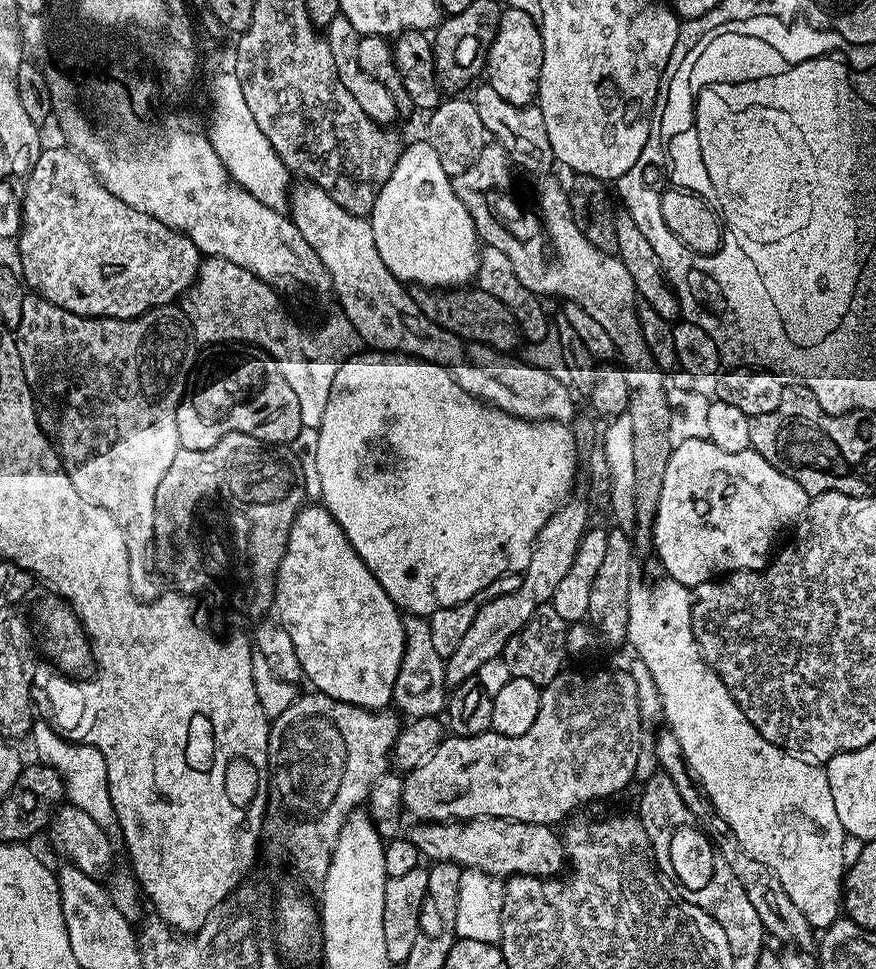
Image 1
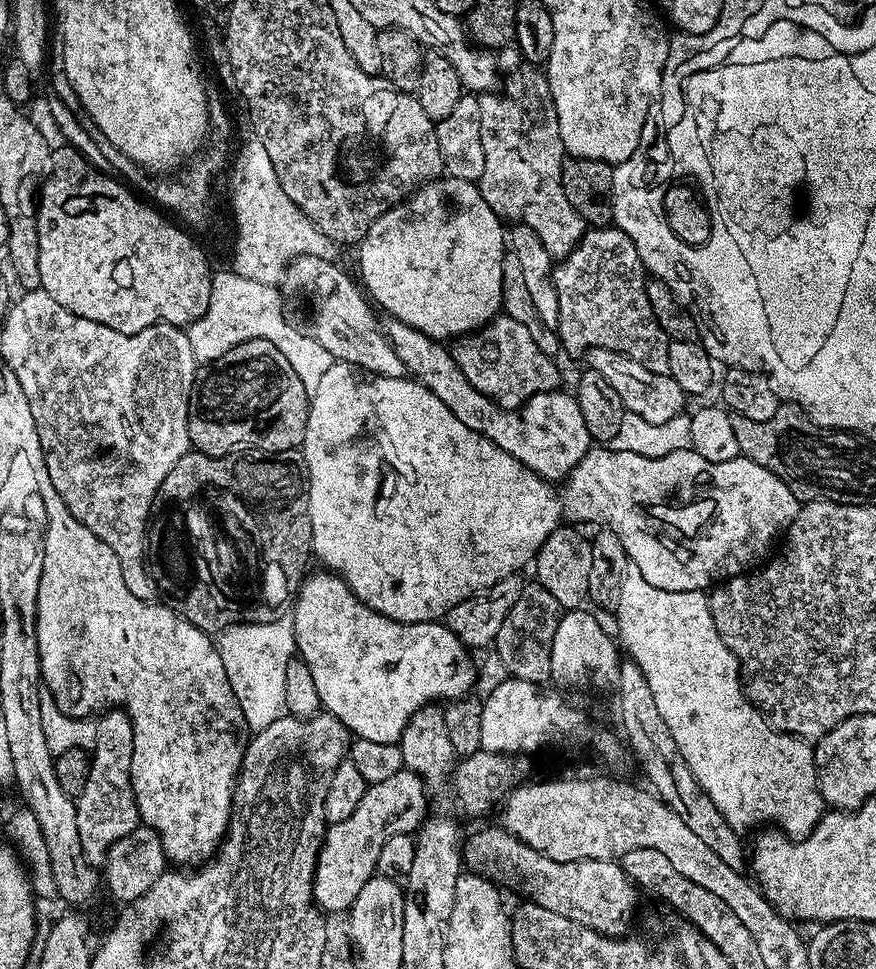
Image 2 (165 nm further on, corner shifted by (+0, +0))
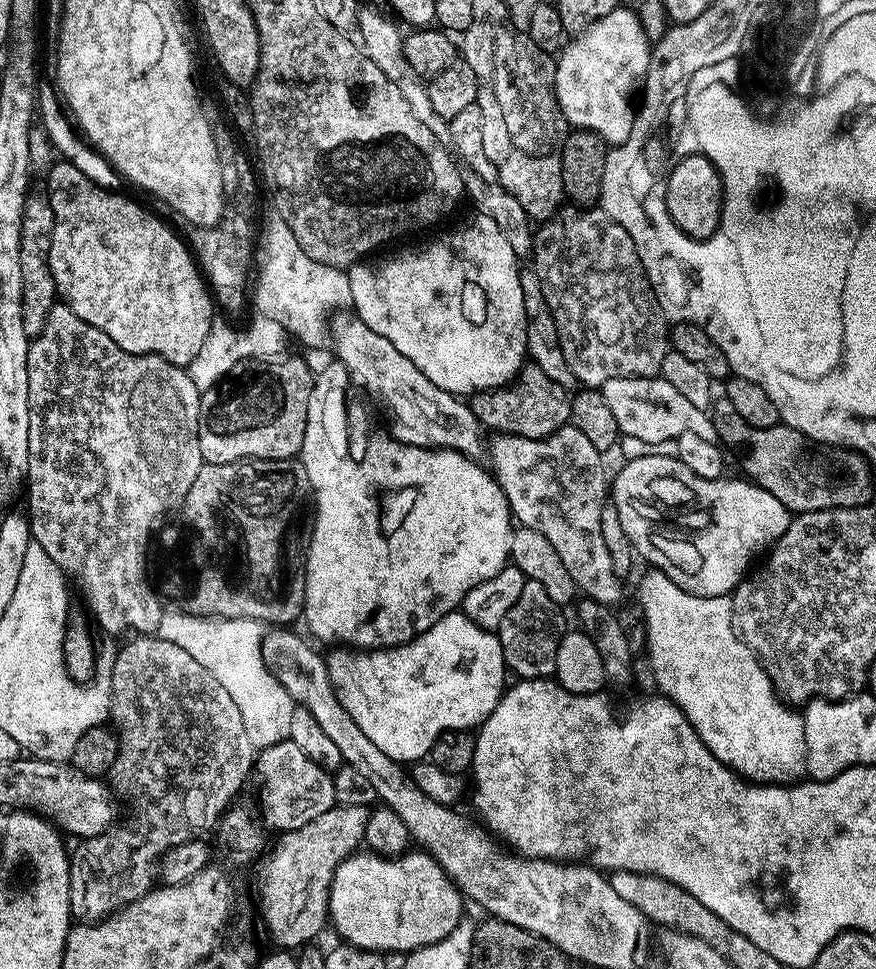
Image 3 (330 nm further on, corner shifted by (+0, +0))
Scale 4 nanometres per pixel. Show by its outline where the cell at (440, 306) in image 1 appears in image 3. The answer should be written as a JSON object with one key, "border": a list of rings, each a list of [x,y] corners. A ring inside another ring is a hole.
{"border":[[[525,363],[520,369],[518,379],[511,386],[495,389],[491,392],[477,392],[471,397],[470,407],[485,429],[506,436],[521,436],[535,440],[547,440],[550,434],[565,427],[572,418],[572,401],[569,389],[558,386],[538,366]]]}

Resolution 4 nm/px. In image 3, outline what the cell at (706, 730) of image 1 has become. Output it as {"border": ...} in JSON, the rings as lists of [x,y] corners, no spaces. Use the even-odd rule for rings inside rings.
{"border":[[[648,570],[636,588],[640,612],[644,615],[644,636],[648,639],[648,664],[659,695],[677,704],[694,726],[698,738],[738,776],[762,784],[796,782],[807,766],[806,730],[803,715],[778,695],[758,657],[740,638],[732,619],[728,596],[699,596],[680,588],[664,572]]]}

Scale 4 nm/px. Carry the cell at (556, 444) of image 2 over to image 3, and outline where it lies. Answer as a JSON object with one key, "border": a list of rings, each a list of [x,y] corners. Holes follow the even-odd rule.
{"border":[[[565,426],[547,440],[522,438],[521,436],[506,436],[496,434],[490,440],[490,456],[496,459],[494,476],[500,482],[500,489],[508,499],[508,511],[512,513],[515,523],[521,528],[536,530],[549,541],[562,558],[562,563],[569,571],[570,578],[577,589],[587,599],[596,600],[600,604],[616,606],[624,596],[622,576],[615,572],[614,562],[606,541],[602,536],[602,510],[610,496],[610,480],[604,477],[604,459],[601,452],[582,434],[582,430]]]}

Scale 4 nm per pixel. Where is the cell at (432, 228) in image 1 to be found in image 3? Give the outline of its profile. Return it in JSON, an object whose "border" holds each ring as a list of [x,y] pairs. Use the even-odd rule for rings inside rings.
{"border":[[[481,214],[474,216],[469,224],[464,224],[461,228],[456,228],[453,232],[448,232],[445,236],[440,236],[437,240],[422,245],[420,252],[404,252],[401,256],[392,256],[389,260],[376,260],[373,264],[361,262],[347,269],[350,294],[352,295],[350,304],[351,307],[356,307],[356,312],[354,311],[355,319],[365,323],[375,333],[382,334],[399,353],[410,358],[414,365],[426,374],[426,378],[434,386],[441,387],[442,390],[446,390],[459,398],[471,398],[477,392],[491,392],[511,385],[517,379],[520,369],[524,367],[528,351],[526,310],[522,302],[522,282],[520,281],[521,269],[516,268],[518,259],[514,250],[510,248],[510,243],[506,240],[506,234],[499,228],[495,218]]]}

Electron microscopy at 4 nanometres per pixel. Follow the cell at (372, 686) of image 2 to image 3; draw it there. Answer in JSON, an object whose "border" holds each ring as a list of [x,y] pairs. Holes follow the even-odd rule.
{"border":[[[460,610],[447,612],[441,620],[434,622],[434,626],[430,626],[430,630],[426,630],[414,640],[409,640],[407,644],[399,644],[397,648],[360,651],[332,650],[329,652],[332,653],[327,653],[326,663],[330,674],[330,682],[338,694],[338,702],[342,702],[346,714],[350,714],[350,718],[354,718],[354,722],[358,722],[358,730],[362,730],[362,734],[366,734],[366,738],[370,738],[370,742],[374,742],[374,746],[378,746],[378,750],[382,750],[382,754],[386,754],[390,759],[404,766],[411,765],[413,762],[423,761],[431,753],[432,747],[436,745],[436,739],[443,732],[463,732],[465,730],[479,729],[480,725],[488,719],[488,715],[496,709],[500,697],[506,691],[506,683],[504,684],[506,665],[499,635],[495,631],[480,627],[475,620],[465,616],[463,611]]]}

